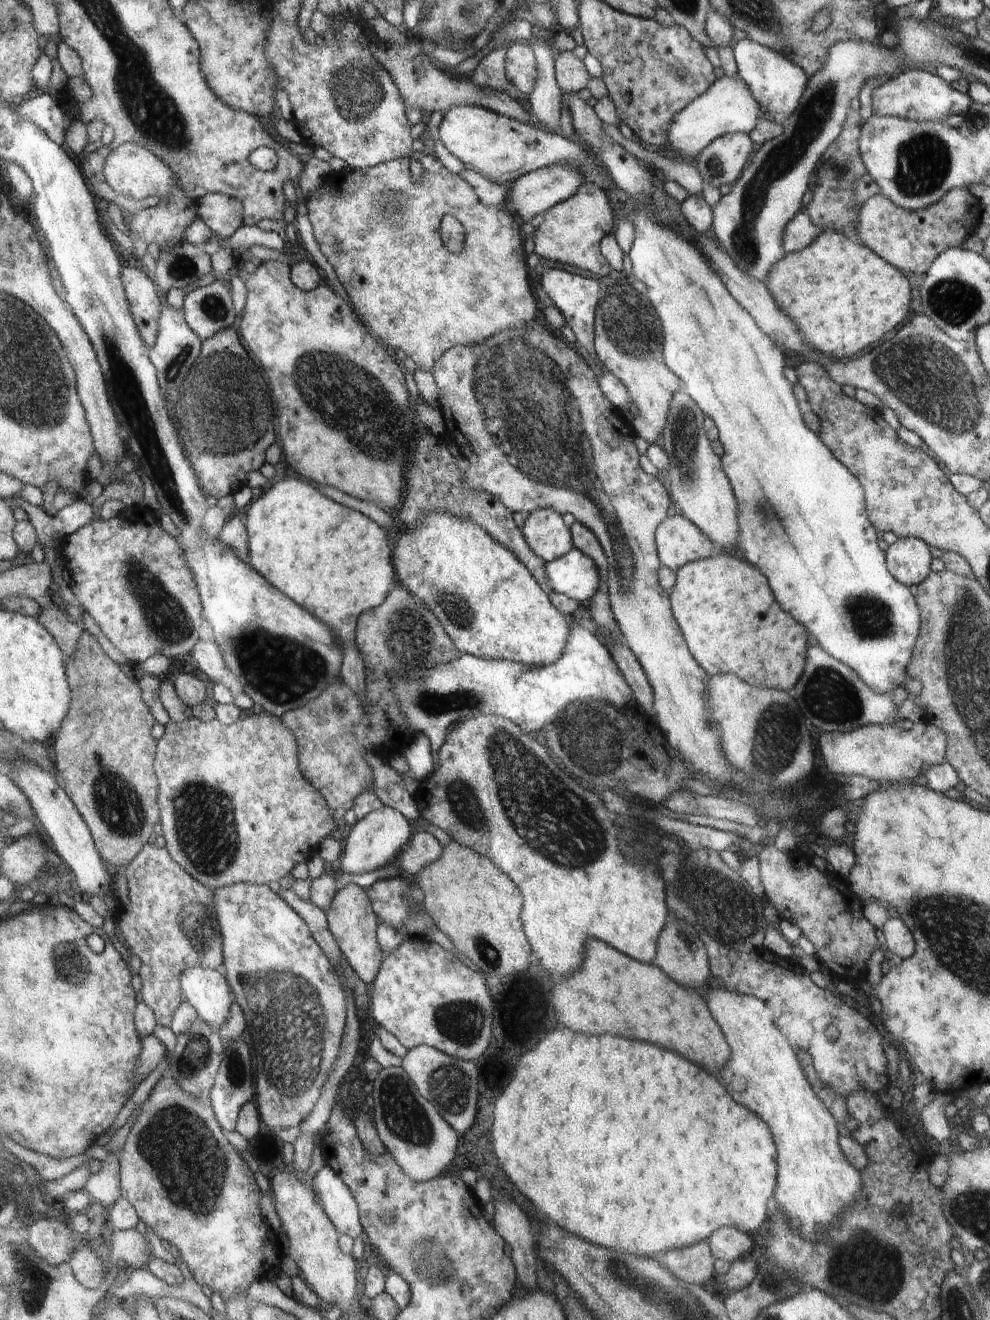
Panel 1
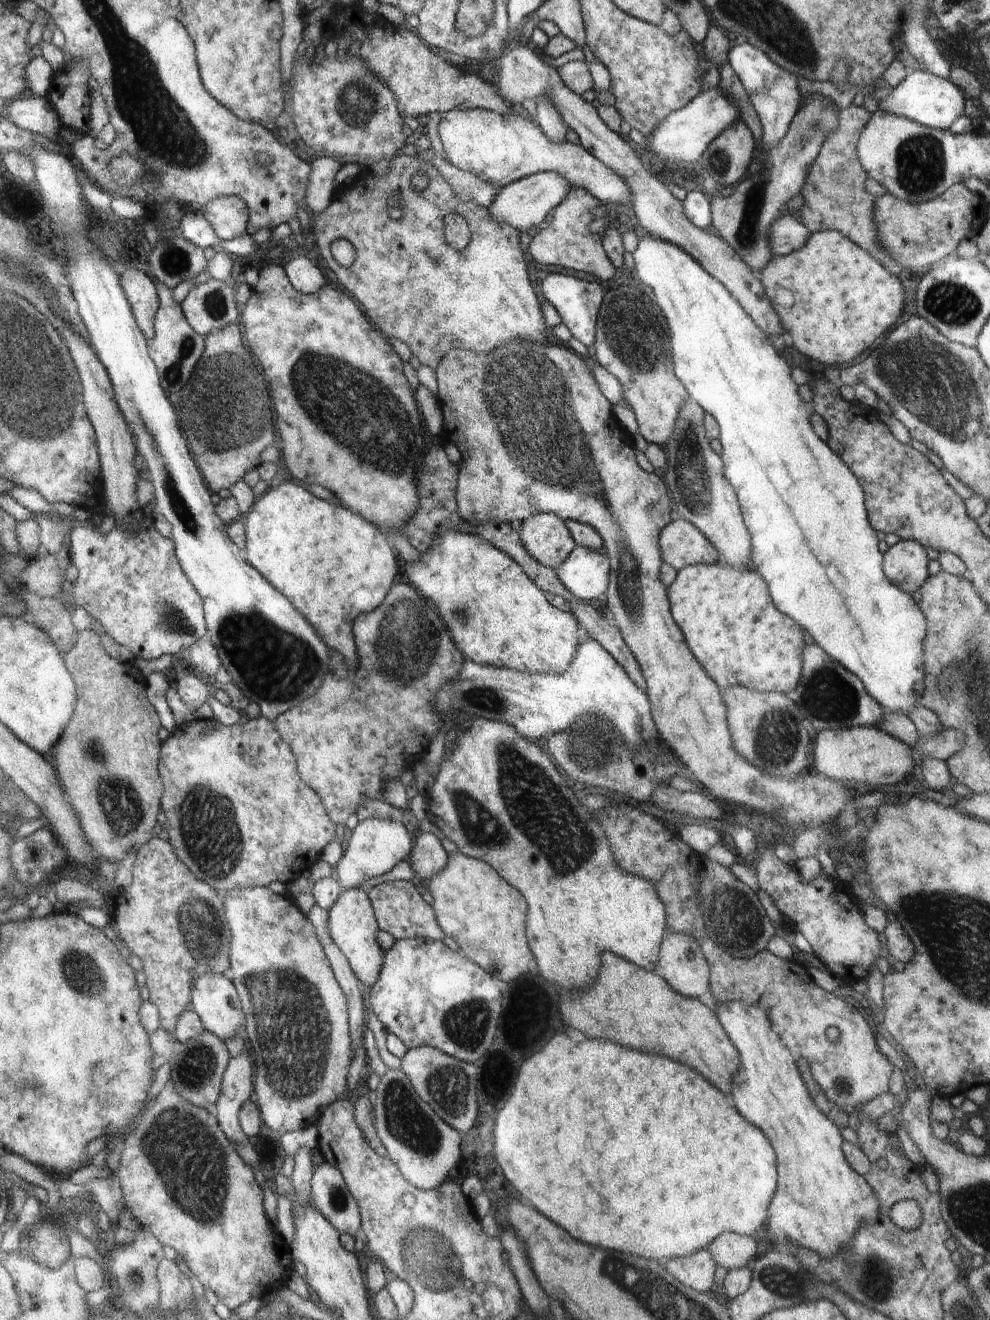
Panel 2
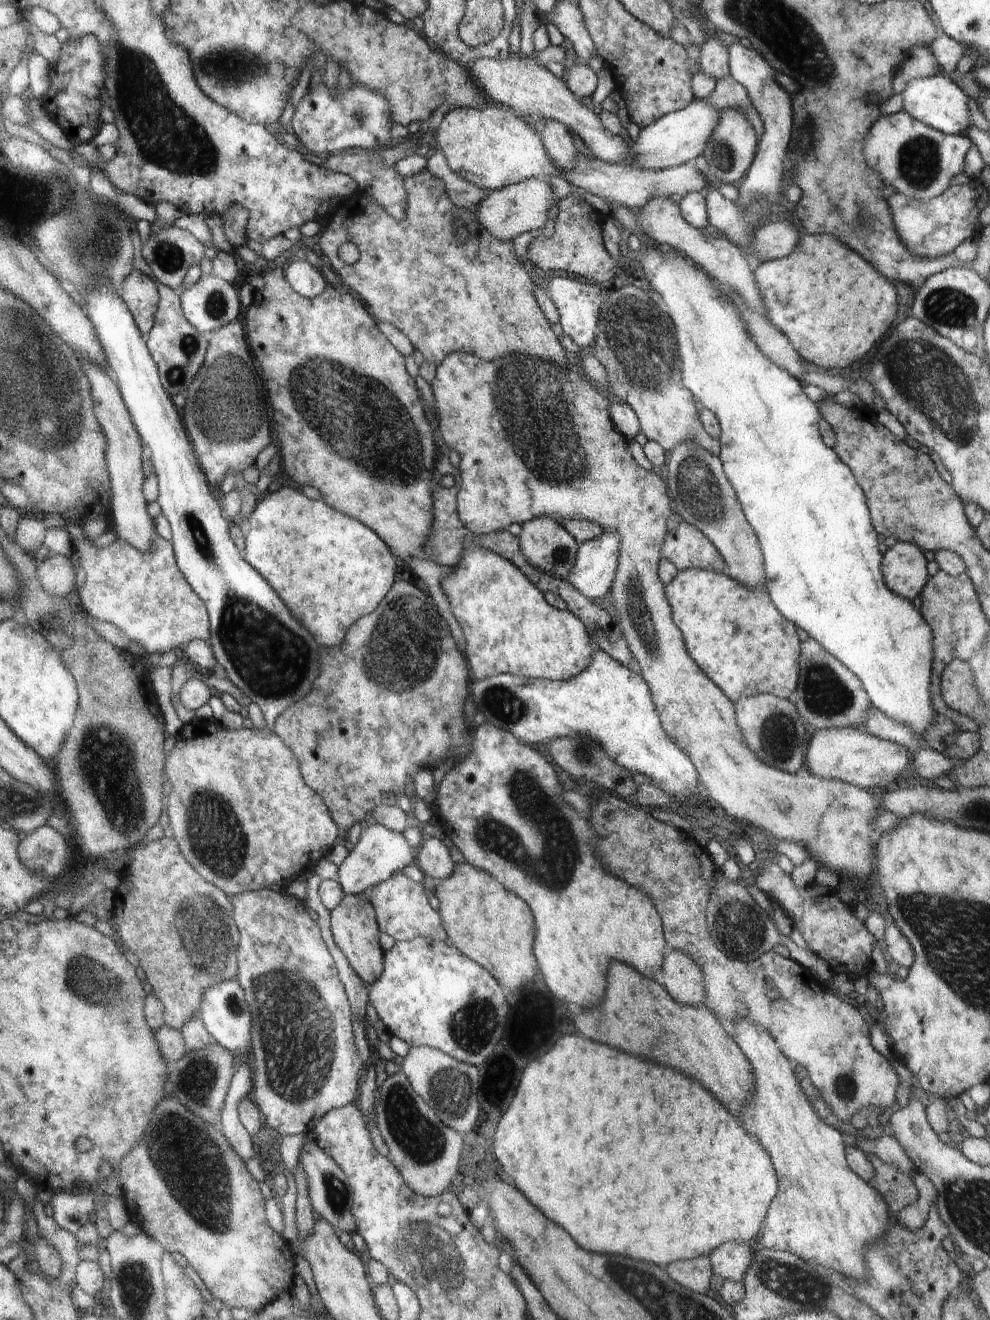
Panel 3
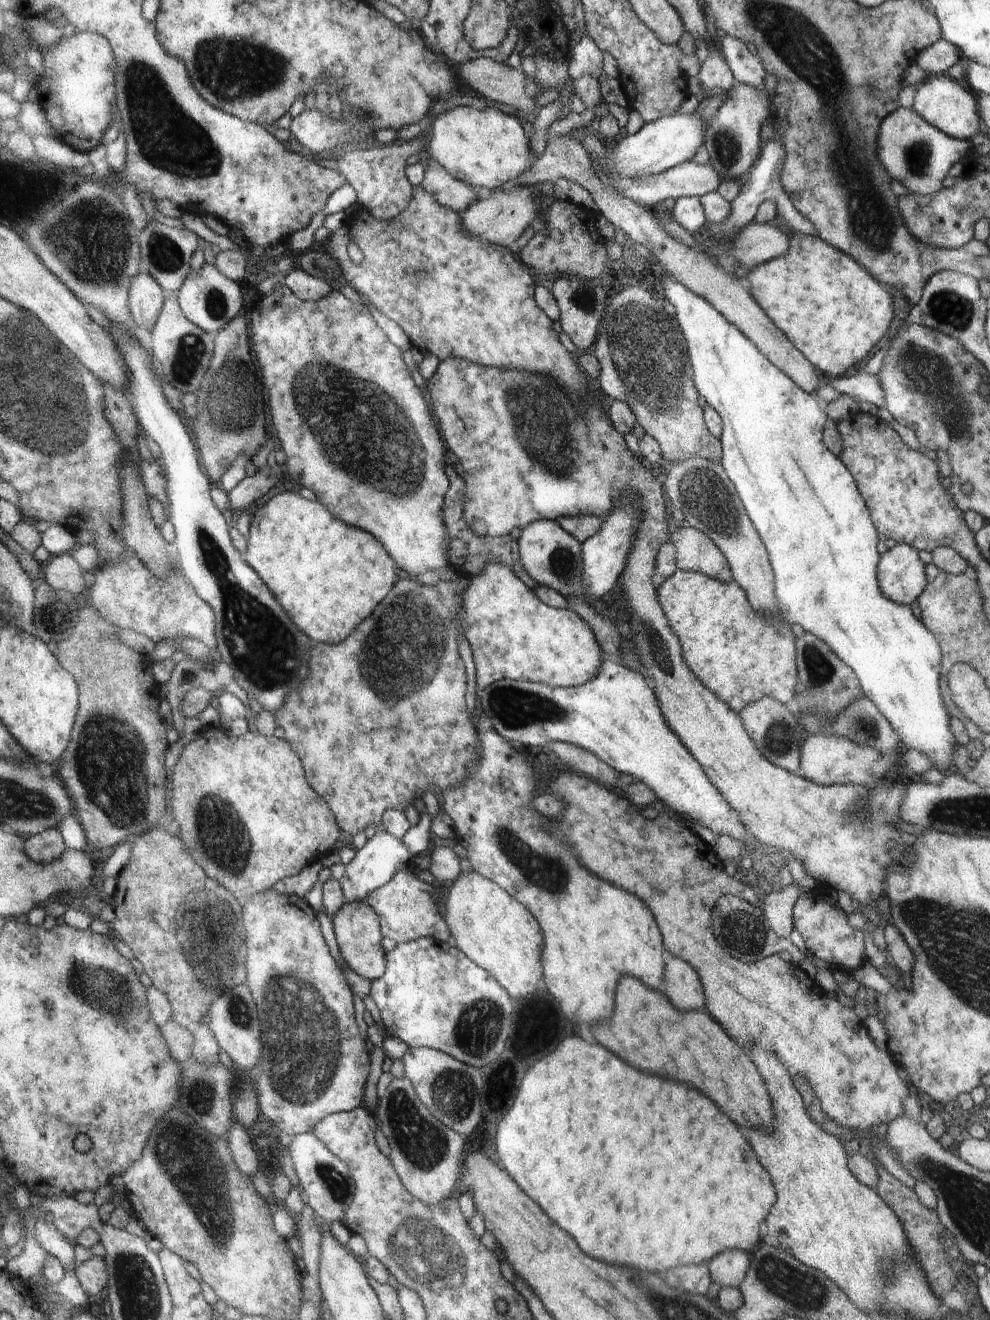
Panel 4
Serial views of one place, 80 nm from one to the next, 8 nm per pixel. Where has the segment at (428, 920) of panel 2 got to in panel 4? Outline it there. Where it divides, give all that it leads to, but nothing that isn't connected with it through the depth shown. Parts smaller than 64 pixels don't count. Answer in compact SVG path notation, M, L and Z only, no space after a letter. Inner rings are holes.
M399 868L390 882L371 892L367 901L379 913L383 936L391 938L397 944L424 937L446 943L451 937L451 931L444 924L432 894L434 894L434 890L430 883L426 884L420 878L416 878L410 868Z

